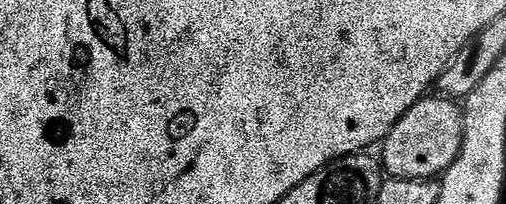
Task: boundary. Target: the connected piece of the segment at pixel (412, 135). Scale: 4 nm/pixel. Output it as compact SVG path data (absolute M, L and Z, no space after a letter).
M427 96L408 108L381 143L380 161L385 173L392 178L437 179L458 159L462 151L462 123L464 110L449 96Z

